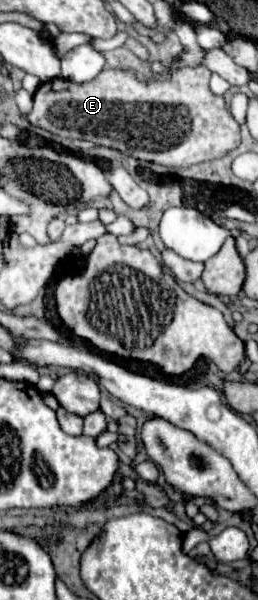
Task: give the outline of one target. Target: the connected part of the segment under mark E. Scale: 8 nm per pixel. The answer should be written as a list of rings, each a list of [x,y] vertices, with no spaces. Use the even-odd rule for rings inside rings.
[[[200,66],[184,68],[164,80],[138,80],[128,70],[102,70],[94,80],[88,82],[70,82],[64,78],[56,78],[38,86],[38,90],[34,92],[32,112],[22,114],[22,118],[26,118],[32,126],[44,128],[64,138],[88,140],[96,146],[112,148],[160,166],[188,168],[192,164],[222,158],[240,144],[240,128],[228,112],[226,100],[222,96],[214,96],[208,88],[210,74],[212,72],[208,68]]]

